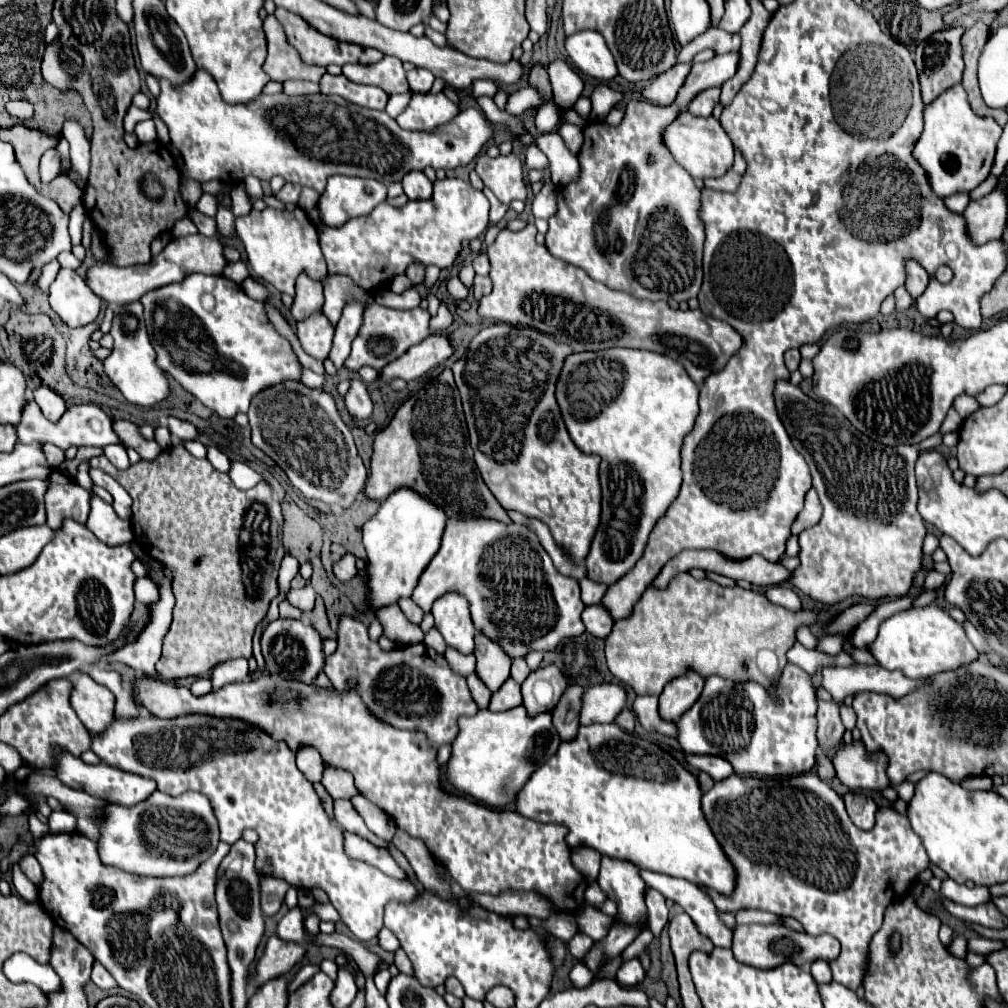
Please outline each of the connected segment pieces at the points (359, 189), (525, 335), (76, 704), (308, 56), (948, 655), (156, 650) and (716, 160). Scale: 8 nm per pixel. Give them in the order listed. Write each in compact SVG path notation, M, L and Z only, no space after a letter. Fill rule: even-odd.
M332 175L318 201L322 225L342 227L348 219L368 215L386 199L386 185L376 179Z
M496 323L484 327L472 339L466 355L454 361L452 371L464 403L474 461L484 483L504 509L514 509L526 517L546 523L556 543L560 543L572 555L572 559L580 563L590 551L590 539L594 537L600 519L600 459L598 455L582 453L574 445L556 401L556 381L564 359L570 353L574 353L570 345L558 343L536 329L526 331L526 327Z
M80 673L76 681L72 681L70 693L72 709L76 711L78 719L84 723L86 729L98 733L114 721L114 695L108 687L96 683L90 675Z
M278 7L274 15L284 25L284 31L286 31L286 37L288 37L290 45L294 45L298 49L304 63L308 63L308 65L324 65L324 67L330 65L330 63L336 63L336 65L348 65L348 63L370 65L370 63L376 63L378 59L384 57L384 53L378 51L378 49L362 47L362 45L356 45L356 43L346 43L346 41L326 37L326 35L314 31L314 27L310 27L304 19L298 19L298 15L294 15L294 13L290 13L290 11L282 9L282 7Z
M936 605L910 607L884 619L880 623L878 637L868 645L868 651L878 661L878 665L886 667L888 671L902 671L910 679L930 677L938 671L954 669L962 663L972 663L978 659L978 651L966 639L964 627Z
M156 573L156 577L152 577L152 581L160 589L160 601L150 607L150 611L152 611L150 623L136 637L134 643L126 643L114 655L106 657L106 661L126 663L126 665L134 667L138 673L146 675L146 677L158 677L154 665L160 659L162 639L164 639L164 635L170 627L172 609L174 609L172 587L170 587L170 581L164 577L164 573Z
M688 109L680 111L678 117L662 131L662 143L694 179L722 177L734 163L734 147L720 121L714 117L696 117Z

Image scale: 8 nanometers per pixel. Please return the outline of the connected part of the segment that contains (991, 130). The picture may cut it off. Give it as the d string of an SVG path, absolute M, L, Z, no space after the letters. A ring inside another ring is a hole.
M958 83L934 99L924 111L924 133L914 147L914 157L926 173L930 175L930 183L934 191L944 199L954 191L972 191L978 183L982 183L994 163L996 141L1002 133L1002 127L992 117L978 117L968 101L966 91Z

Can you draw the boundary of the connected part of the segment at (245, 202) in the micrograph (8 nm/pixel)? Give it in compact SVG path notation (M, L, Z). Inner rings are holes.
M242 183L240 185L234 185L230 189L230 199L232 199L232 213L236 217L242 217L242 215L248 215L250 213L252 205L250 205L250 199L248 199Z

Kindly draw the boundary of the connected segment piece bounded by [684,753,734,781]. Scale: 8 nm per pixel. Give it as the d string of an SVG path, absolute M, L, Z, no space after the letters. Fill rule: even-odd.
M684 753L684 759L686 759L686 765L692 767L692 769L698 769L698 771L704 771L712 777L712 781L722 781L726 777L730 777L734 771L730 767L730 763L718 755L692 755L692 753Z

